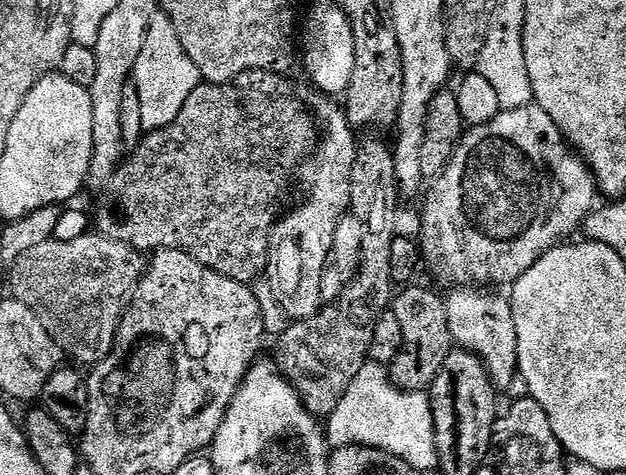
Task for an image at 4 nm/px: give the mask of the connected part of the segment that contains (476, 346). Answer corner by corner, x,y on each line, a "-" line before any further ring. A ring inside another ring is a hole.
454,288
449,291
451,294
448,293
445,295
444,301
446,303
446,311
448,312
448,328
450,329
450,337
452,339
453,345
455,347
464,349
468,351
469,354
475,354
478,359
486,365
486,371
490,374
490,380
494,383
495,387
499,391
506,390
509,388
510,385
513,384
514,378
515,382
516,379
519,377
518,373
518,341
516,340
516,320
512,316
512,308
510,307
510,300
509,297
503,296
502,298
498,294
486,294
490,292
483,292
481,289
478,288

